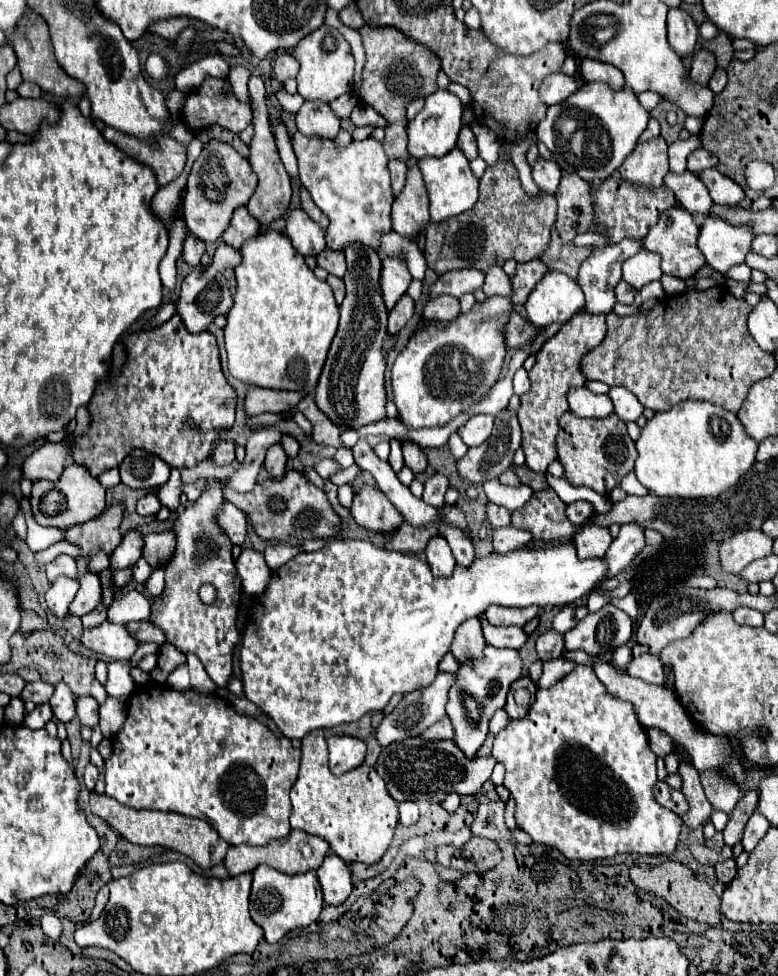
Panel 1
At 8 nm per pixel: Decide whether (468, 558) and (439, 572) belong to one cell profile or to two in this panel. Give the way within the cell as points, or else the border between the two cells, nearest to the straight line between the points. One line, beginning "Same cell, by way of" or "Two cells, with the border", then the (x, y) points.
Two cells, with the border (441, 535), (444, 538), (446, 538), (448, 544), (451, 546), (451, 553), (454, 555), (457, 565)

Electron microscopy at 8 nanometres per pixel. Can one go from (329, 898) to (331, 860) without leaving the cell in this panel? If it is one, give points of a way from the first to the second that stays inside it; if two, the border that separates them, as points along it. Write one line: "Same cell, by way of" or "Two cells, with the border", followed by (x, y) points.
Same cell, by way of (326, 879)

